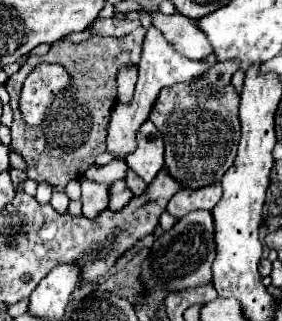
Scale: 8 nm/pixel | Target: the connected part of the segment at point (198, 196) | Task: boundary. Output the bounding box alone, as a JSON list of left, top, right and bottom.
[168,183,222,219]

